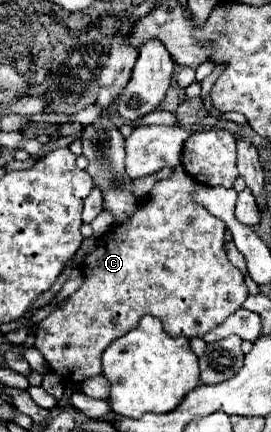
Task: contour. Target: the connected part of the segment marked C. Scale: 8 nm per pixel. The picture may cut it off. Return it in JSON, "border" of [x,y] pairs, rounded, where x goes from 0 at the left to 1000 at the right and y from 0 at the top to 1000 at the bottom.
{"border":[[[679,387],[635,391],[635,405],[627,405],[620,414],[583,419],[583,424],[568,428],[568,438],[554,442],[546,461],[539,461],[524,475],[509,475],[509,484],[480,498],[480,507],[458,512],[458,516],[421,521],[421,525],[399,535],[399,544],[376,544],[369,558],[347,567],[347,576],[310,595],[310,604],[303,604],[310,655],[295,660],[295,669],[273,674],[244,697],[229,697],[229,701],[207,711],[207,720],[192,720],[170,738],[155,738],[155,743],[140,748],[125,803],[162,822],[162,831],[170,831],[170,840],[177,840],[177,850],[185,850],[192,863],[221,868],[229,877],[266,877],[266,882],[280,882],[280,887],[295,887],[295,882],[310,882],[310,877],[325,877],[325,873],[339,873],[339,868],[369,868],[369,863],[376,863],[376,840],[369,840],[376,813],[384,813],[421,785],[435,785],[435,780],[465,775],[472,766],[487,766],[494,757],[509,757],[509,748],[517,748],[517,738],[524,738],[531,729],[568,729],[568,734],[583,734],[583,738],[598,738],[613,771],[635,775],[635,780],[664,780],[664,775],[672,775],[672,780],[716,785],[716,780],[753,780],[782,757],[812,752],[841,729],[856,729],[871,715],[893,711],[900,692],[915,688],[915,669],[908,669],[908,655],[900,655],[900,637],[841,604],[841,595],[834,595],[834,586],[827,586],[827,535],[834,535],[834,521],[827,521],[819,507],[775,498],[731,465],[708,461],[708,442],[723,438],[723,428],[731,428],[731,419],[708,414],[708,410],[679,396]]]}

